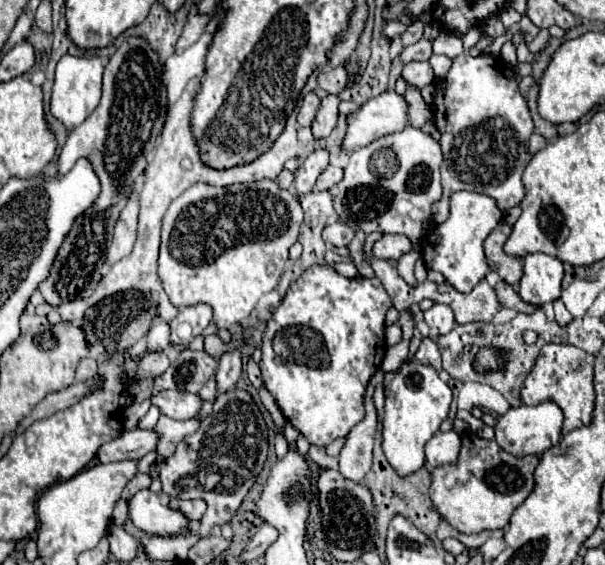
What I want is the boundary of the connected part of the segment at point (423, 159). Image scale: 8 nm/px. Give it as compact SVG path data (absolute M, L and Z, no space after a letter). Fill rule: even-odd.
M412 125L360 147L350 153L344 179L336 185L338 195L334 197L334 209L340 221L364 233L402 233L418 243L422 223L432 217L432 203L442 197L440 163L442 151L438 141Z

